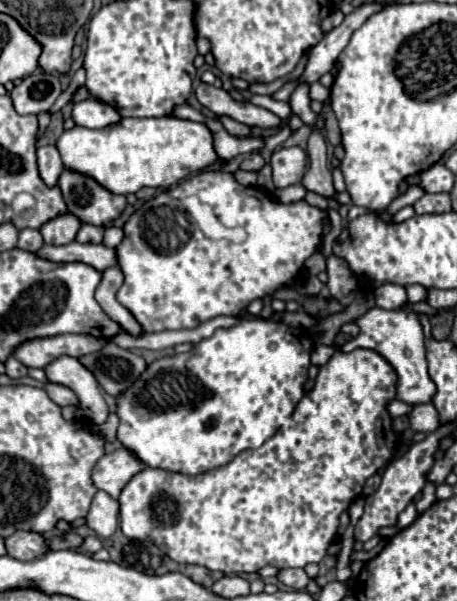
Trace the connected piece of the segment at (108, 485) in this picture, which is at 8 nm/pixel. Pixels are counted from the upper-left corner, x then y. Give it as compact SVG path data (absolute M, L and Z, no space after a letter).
M119 447L113 453L103 455L93 469L93 483L97 489L109 493L111 497L119 497L121 489L129 483L133 475L143 471L147 465L139 461L129 449Z

